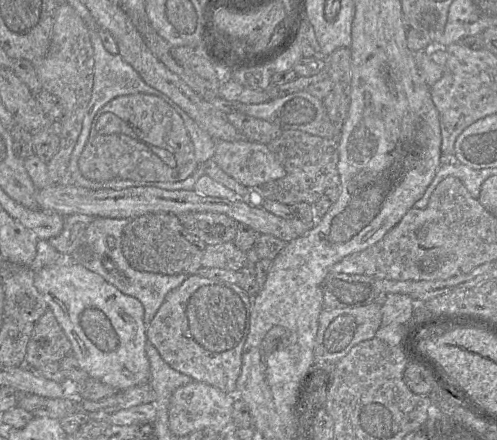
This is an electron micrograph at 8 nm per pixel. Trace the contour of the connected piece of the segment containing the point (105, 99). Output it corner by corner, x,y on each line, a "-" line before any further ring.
91,31
91,44
94,52
94,77
92,94
87,107
87,111
82,121
81,132
70,156
66,181
69,181
70,183
83,188
101,189
103,188
103,182
95,182
86,179
82,176
78,167
78,160
90,135
93,118
104,105
118,96
137,93
145,93
158,96
158,93
160,94
160,91
148,85
140,76
140,74
128,62
126,62
120,54
112,54
108,52
102,43
98,31

